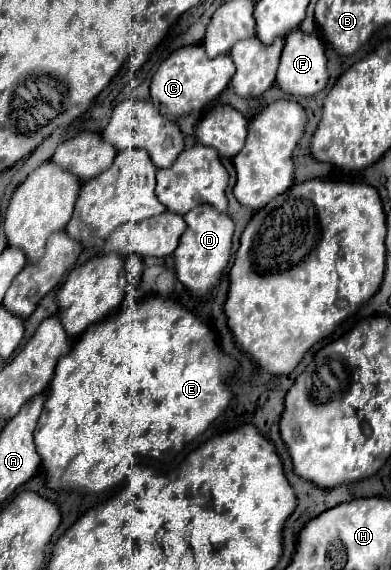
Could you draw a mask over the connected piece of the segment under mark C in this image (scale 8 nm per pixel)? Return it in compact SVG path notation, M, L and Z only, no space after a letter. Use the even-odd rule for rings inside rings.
M202 45L180 47L166 61L162 61L158 71L154 73L150 83L150 99L160 109L160 113L164 113L174 121L182 115L202 111L208 103L212 103L228 87L232 73L234 73L234 63L228 55L210 59L204 53Z

